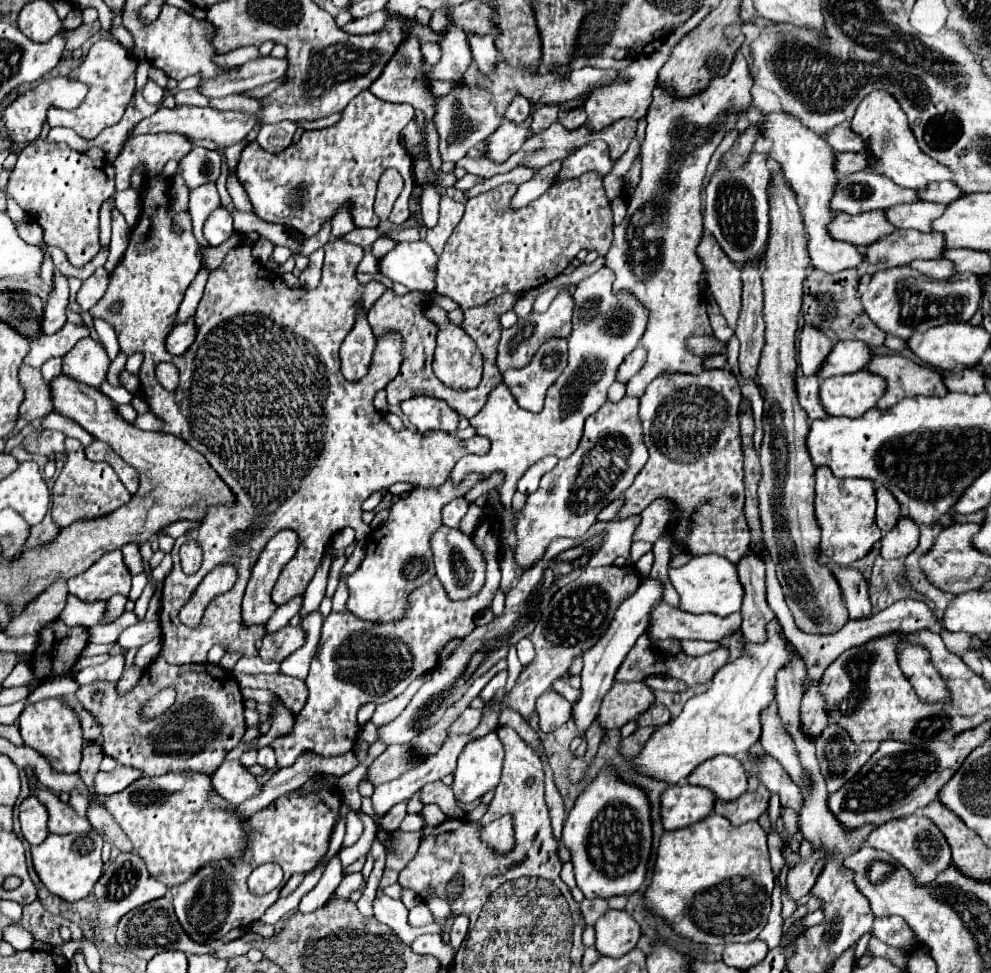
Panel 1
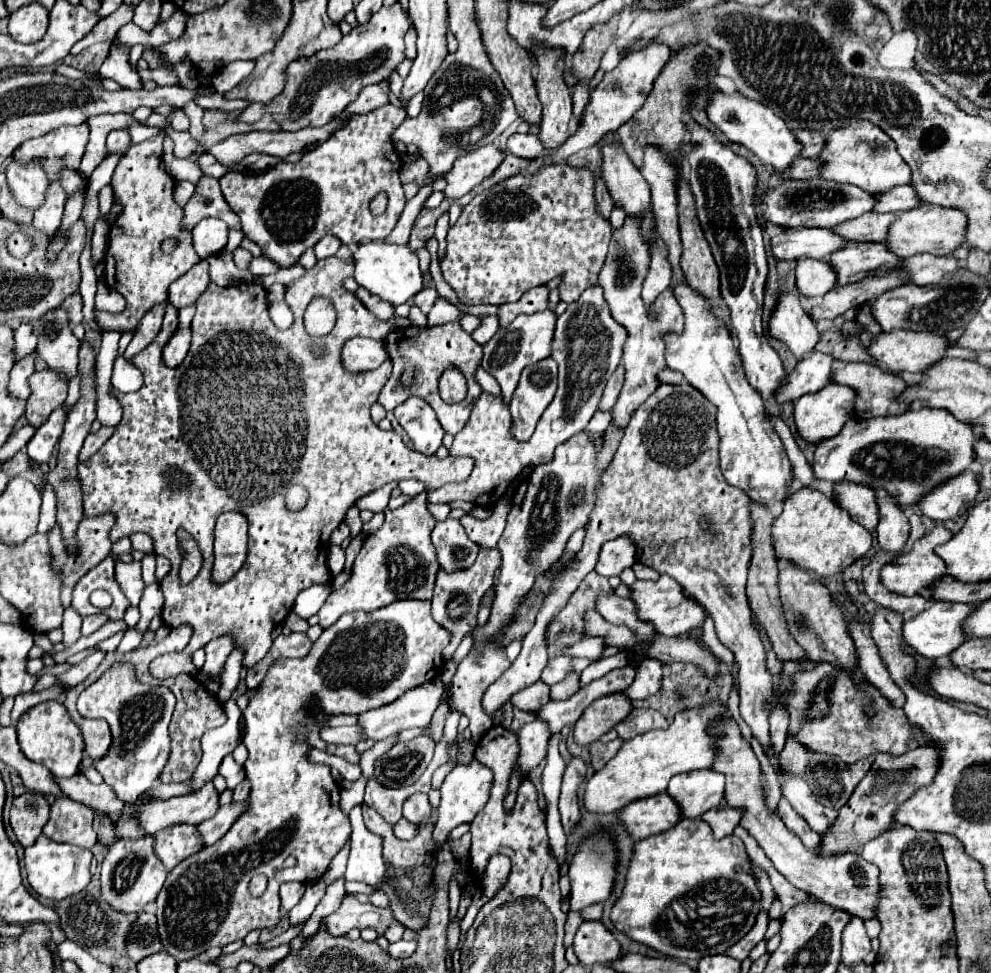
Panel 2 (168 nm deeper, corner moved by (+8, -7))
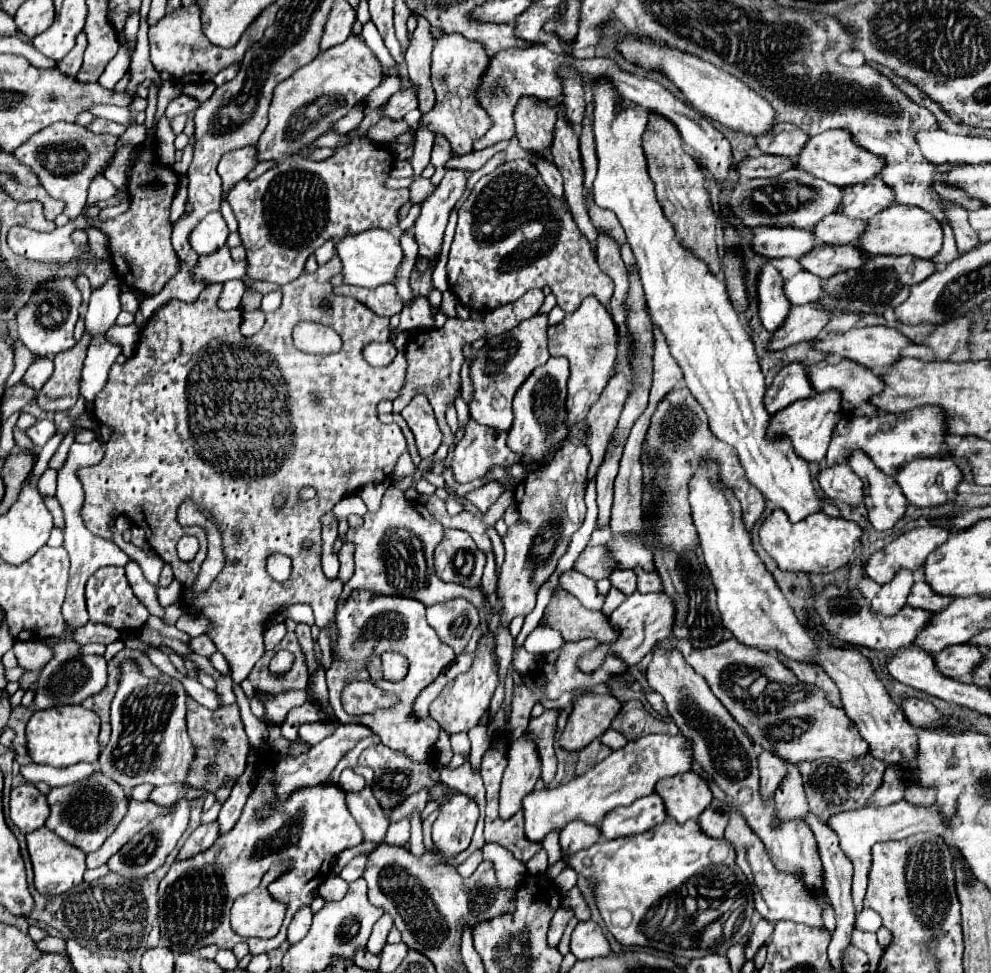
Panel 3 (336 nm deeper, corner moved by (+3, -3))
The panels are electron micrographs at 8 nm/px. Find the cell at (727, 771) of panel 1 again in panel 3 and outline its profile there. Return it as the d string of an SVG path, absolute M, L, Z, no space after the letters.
M696 772L664 778L656 784L656 794L662 796L668 816L684 824L686 820L698 820L698 816L712 804L712 790L708 780Z

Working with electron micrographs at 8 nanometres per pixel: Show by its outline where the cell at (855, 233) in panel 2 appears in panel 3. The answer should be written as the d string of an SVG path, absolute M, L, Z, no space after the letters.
M832 214L832 218L824 218L824 222L814 228L814 234L820 244L854 244L864 234L866 226L868 224L864 220L852 220L844 214Z

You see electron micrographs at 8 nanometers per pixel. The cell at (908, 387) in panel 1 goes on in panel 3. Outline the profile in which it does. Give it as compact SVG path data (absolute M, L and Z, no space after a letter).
M842 358L838 364L824 364L824 366L816 364L816 366L810 366L808 374L810 374L810 382L812 382L816 392L824 392L824 390L830 390L830 388L840 390L842 408L844 408L846 414L856 414L856 416L876 416L878 414L878 408L870 402L870 398L880 394L886 384L884 384L882 376L874 374L866 366L862 366L862 364L854 362L854 360Z

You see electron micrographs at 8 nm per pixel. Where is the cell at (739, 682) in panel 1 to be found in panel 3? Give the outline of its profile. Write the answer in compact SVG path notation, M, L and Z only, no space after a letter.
M648 734L630 740L624 748L614 750L598 766L588 770L584 776L576 776L560 788L546 788L530 792L524 798L524 820L526 836L532 842L542 842L550 830L562 830L568 820L584 820L588 824L598 824L608 812L618 806L628 806L640 796L648 796L656 790L662 778L684 774L692 770L692 740L684 734Z

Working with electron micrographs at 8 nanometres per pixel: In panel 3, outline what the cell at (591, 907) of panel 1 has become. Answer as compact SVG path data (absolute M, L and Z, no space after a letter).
M572 918L570 922L568 922L568 926L566 926L566 930L564 930L564 936L562 936L562 940L560 940L560 944L558 944L558 950L560 950L560 954L562 956L566 956L568 952L570 952L570 934L572 934L572 930L574 930L574 926L578 924L578 920L576 918Z

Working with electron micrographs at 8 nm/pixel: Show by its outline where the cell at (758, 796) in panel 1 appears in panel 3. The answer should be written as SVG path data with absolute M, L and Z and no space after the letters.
M708 808L708 810L704 810L704 814L700 814L698 822L700 822L702 830L706 830L708 836L720 838L720 836L724 836L724 830L728 826L728 814L714 810L714 808Z

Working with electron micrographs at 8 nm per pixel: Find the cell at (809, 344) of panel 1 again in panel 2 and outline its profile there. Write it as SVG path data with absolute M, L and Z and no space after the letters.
M791 292L779 296L777 306L771 312L767 332L771 338L785 342L795 358L805 358L807 354L811 354L819 340L819 332L809 314L801 308L799 296Z

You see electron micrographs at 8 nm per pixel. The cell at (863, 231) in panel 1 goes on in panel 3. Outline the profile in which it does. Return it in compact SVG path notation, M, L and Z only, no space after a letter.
M764 226L758 228L752 240L752 246L758 254L768 258L802 258L816 244L812 230L802 228L776 228Z

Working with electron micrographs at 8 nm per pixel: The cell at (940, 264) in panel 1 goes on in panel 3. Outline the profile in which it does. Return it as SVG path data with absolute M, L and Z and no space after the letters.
M804 304L804 306L794 306L790 310L784 326L772 334L772 340L768 344L770 350L782 350L786 346L804 342L804 340L814 340L824 324L828 324L828 318L834 312L830 310L820 310L818 304Z

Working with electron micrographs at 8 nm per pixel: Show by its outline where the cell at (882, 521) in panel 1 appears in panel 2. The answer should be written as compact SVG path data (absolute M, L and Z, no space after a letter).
M837 482L833 484L833 498L851 514L855 522L865 526L867 530L873 530L877 524L877 502L875 492L867 486L859 486L855 482Z

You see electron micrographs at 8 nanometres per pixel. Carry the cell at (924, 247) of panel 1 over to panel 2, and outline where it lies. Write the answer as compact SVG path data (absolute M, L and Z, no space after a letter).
M863 242L855 246L845 246L827 258L837 274L837 284L859 282L865 276L877 274L877 270L891 270L899 264L899 258L887 250L883 242Z

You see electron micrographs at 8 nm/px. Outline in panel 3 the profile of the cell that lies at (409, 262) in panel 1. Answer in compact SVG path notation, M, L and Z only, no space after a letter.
M366 230L364 234L346 236L340 242L336 242L336 252L344 264L344 282L352 286L364 286L364 288L378 288L382 284L394 284L398 268L404 260L404 252L400 248L400 240L396 232L390 230Z

